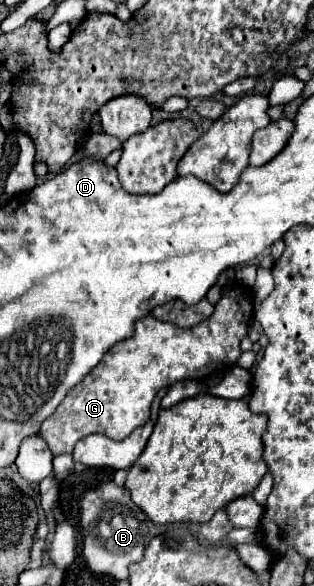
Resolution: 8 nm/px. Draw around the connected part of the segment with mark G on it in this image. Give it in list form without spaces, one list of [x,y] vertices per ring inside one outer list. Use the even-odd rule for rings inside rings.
[[[226,285],[222,291],[222,299],[216,303],[216,311],[210,319],[206,319],[204,323],[192,327],[192,329],[180,329],[174,323],[166,323],[166,321],[156,321],[152,315],[140,319],[136,323],[136,335],[116,343],[102,359],[100,365],[96,365],[92,369],[92,373],[88,373],[76,387],[72,387],[68,391],[68,395],[64,397],[64,401],[60,403],[60,407],[56,409],[56,413],[52,417],[48,417],[42,423],[42,431],[40,435],[44,437],[44,441],[48,441],[52,455],[62,455],[62,453],[72,453],[76,441],[80,441],[82,437],[88,437],[92,433],[102,433],[110,439],[126,439],[136,427],[144,425],[150,419],[150,405],[154,401],[154,395],[168,385],[174,385],[176,381],[184,381],[184,379],[202,379],[208,375],[208,369],[228,369],[236,363],[236,359],[240,357],[240,341],[248,331],[248,323],[252,319],[254,313],[254,301],[252,301],[252,293],[248,287],[244,285]]]

